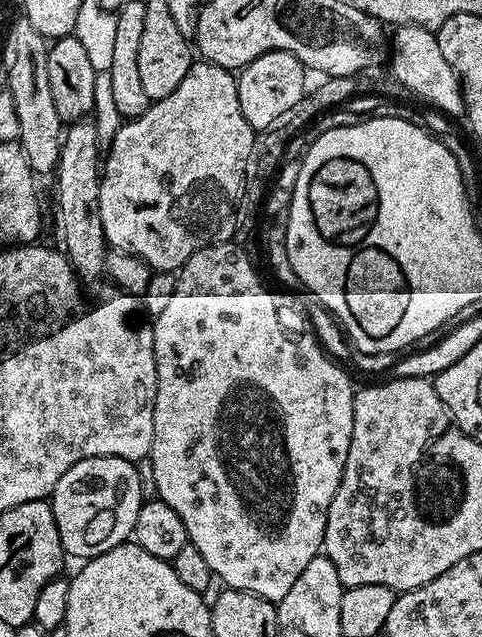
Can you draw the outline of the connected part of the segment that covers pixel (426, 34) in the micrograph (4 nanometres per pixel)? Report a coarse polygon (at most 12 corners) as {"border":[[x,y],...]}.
{"border":[[430,28],[389,40],[390,75],[408,93],[464,115],[463,85]]}

